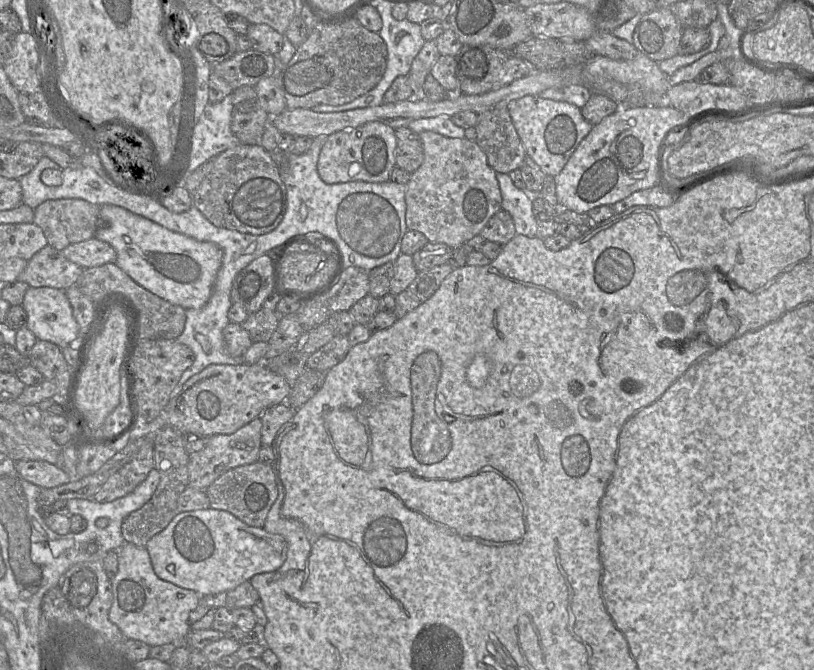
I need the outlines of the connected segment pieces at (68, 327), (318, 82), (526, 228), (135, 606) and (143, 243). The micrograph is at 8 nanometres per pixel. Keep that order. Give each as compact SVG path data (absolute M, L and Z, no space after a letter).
M29 287L22 307L27 313L26 326L37 340L54 343L60 348L75 344L79 325L65 290Z
M358 19L337 25L318 24L296 48L292 59L277 75L287 109L311 109L317 105L342 105L372 90L387 66L387 46L378 32L365 28Z
M497 173L496 178L502 196L501 208L512 216L516 234L536 237L537 219L533 214L533 196L518 189L506 173Z
M124 542L117 550L117 556L118 571L111 579L113 602L109 610L110 621L121 630L125 639L140 640L150 647L168 643L182 643L191 630L189 615L199 605L200 595L193 590L160 579L154 572L149 553L145 547Z
M112 204L100 206L99 227L94 237L109 243L117 252L116 264L160 298L186 310L202 308L209 301L223 258L223 251L217 244L171 231Z

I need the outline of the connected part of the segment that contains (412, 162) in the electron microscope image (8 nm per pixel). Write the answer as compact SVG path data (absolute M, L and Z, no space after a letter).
M408 127L395 130L397 138L396 166L412 174L424 160L424 151L419 134Z

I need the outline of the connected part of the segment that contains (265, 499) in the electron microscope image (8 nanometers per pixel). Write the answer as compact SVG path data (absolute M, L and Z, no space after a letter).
M256 461L228 470L207 489L210 508L230 512L249 526L263 528L269 510L278 496L273 466Z

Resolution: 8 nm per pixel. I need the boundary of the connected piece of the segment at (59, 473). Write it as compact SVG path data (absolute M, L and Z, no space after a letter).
M20 460L15 462L18 473L28 482L42 489L54 488L71 481L63 469L43 460Z

